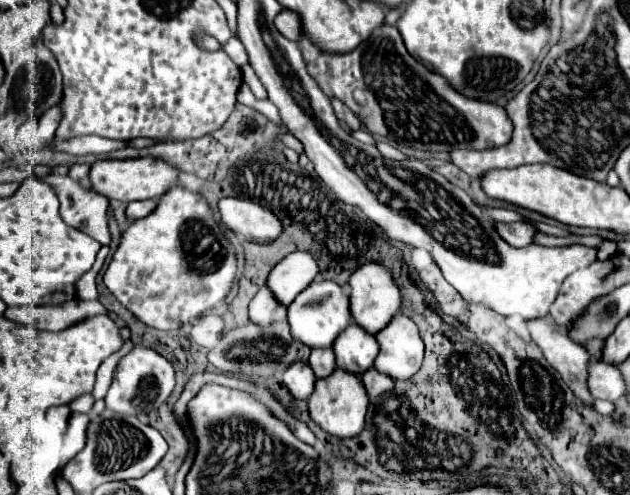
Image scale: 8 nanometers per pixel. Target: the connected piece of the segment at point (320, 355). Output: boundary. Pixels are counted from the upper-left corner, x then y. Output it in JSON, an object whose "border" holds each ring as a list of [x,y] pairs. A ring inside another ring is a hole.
{"border":[[[328,347],[328,349],[312,349],[312,355],[308,359],[314,375],[318,379],[324,379],[328,377],[334,369],[336,369],[336,359],[334,359],[334,351]]]}

